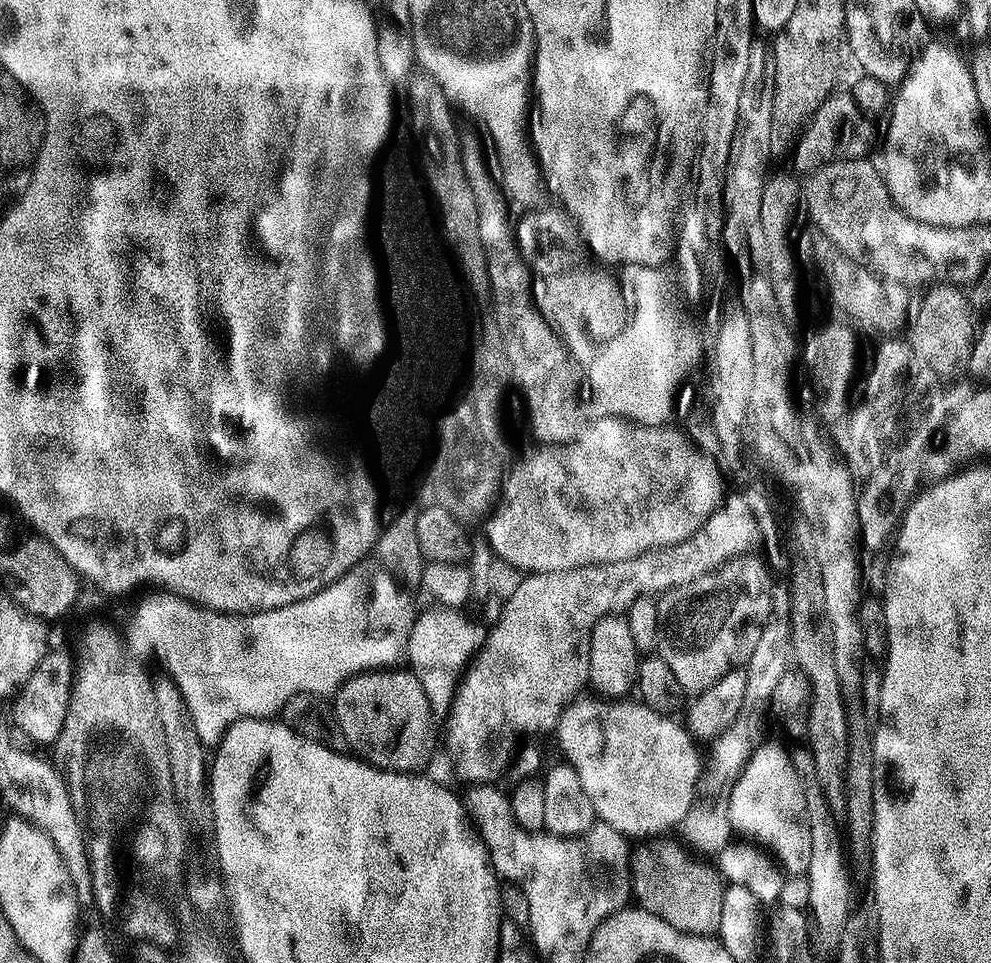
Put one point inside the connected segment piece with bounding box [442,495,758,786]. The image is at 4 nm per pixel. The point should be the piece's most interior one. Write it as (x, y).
(531, 663)

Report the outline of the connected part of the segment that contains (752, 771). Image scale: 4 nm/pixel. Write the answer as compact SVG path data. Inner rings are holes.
M770 740L763 741L757 746L730 794L728 813L733 833L771 853L776 863L789 877L804 876L807 873L810 866L810 830L806 822L804 786L800 775L794 770L792 757L787 747L784 749L782 745L770 742Z

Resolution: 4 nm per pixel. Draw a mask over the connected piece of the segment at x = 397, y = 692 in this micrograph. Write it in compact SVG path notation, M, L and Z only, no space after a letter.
M381 670L378 672L364 672L363 675L356 676L355 678L353 678L353 680L348 680L346 683L344 683L344 685L341 686L339 692L335 693L334 696L334 701L336 700L336 724L337 724L337 725L335 724L335 727L338 729L338 732L339 732L338 727L340 727L340 732L342 735L344 735L345 742L348 743L349 746L353 748L353 749L352 748L349 749L351 749L351 751L355 753L355 755L359 757L359 759L371 764L372 767L382 768L384 769L385 772L411 772L413 774L416 774L419 773L421 770L424 770L424 767L426 767L428 764L428 759L430 759L432 756L432 751L434 751L435 748L438 748L438 728L437 725L436 728L434 725L432 725L432 719L434 719L434 713L432 707L430 706L430 702L426 698L426 694L422 690L422 686L418 682L418 678L411 671L408 670L405 670L405 672L396 672L396 671L400 671L400 670Z

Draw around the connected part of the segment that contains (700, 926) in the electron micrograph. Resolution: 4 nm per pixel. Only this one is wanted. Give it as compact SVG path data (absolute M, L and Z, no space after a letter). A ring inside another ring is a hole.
M668 838L641 844L644 845L630 856L635 903L674 926L674 930L691 936L715 937L722 922L722 898L726 887L719 871L711 863L703 864L700 861L703 859L689 854L679 843L671 844Z

